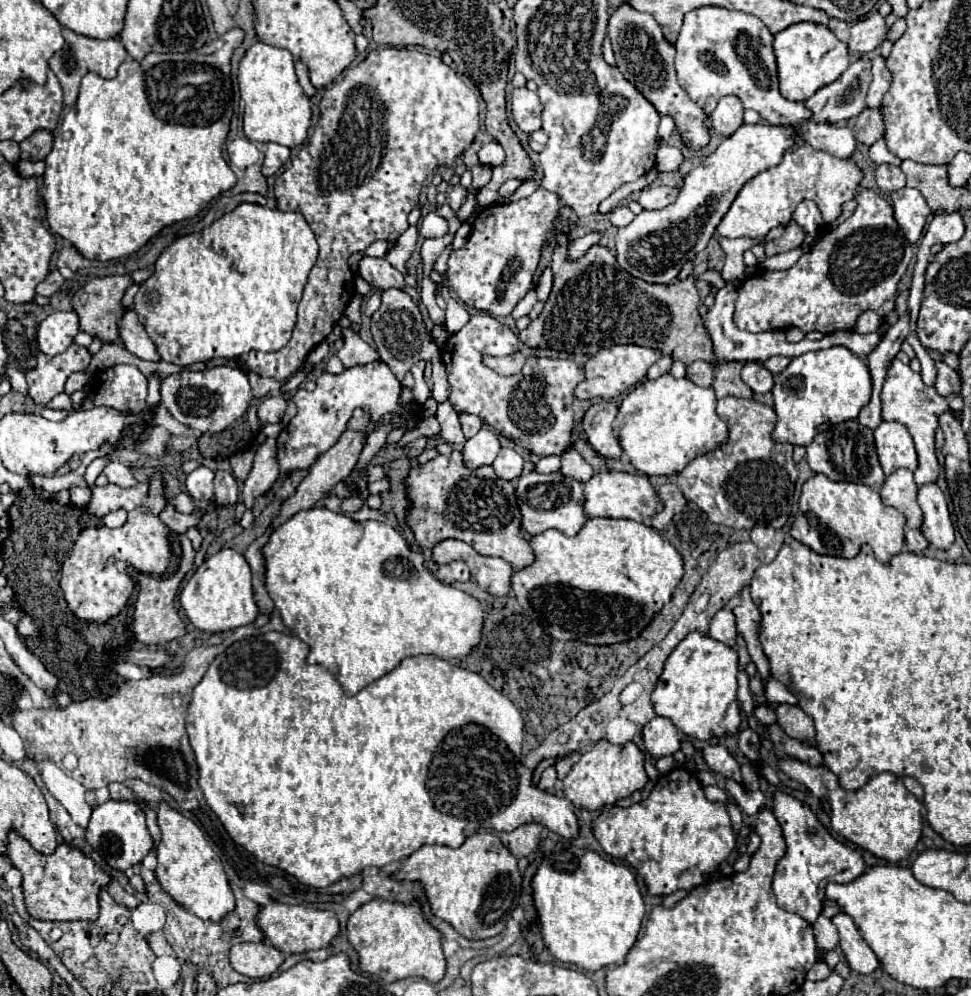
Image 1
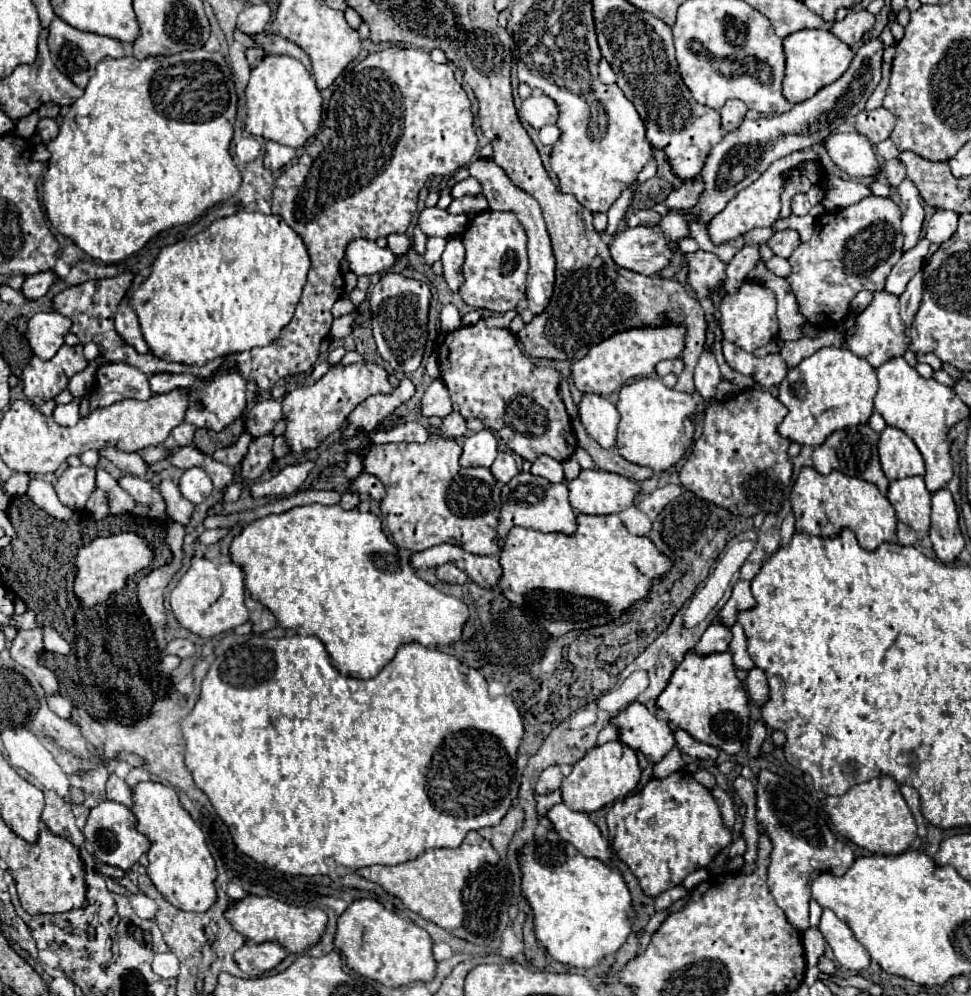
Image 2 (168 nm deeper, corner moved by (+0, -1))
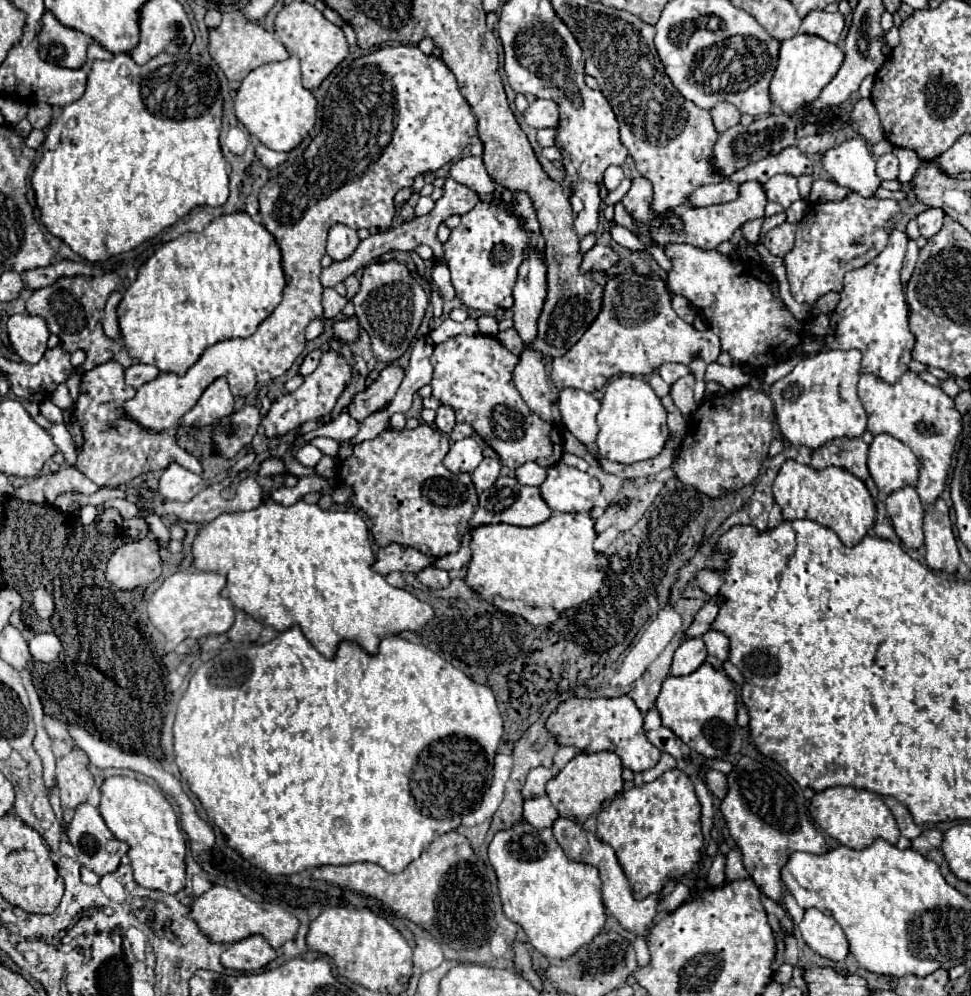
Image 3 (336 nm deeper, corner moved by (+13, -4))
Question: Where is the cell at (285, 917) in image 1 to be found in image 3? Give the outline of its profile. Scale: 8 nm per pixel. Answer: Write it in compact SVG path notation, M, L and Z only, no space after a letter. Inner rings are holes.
M213 885L211 891L197 897L191 905L189 919L193 919L211 941L223 943L223 945L233 945L251 935L261 935L267 939L267 943L273 949L279 949L283 947L285 941L295 939L297 929L299 929L299 919L287 909L275 903L267 903L267 901L251 901L239 891L223 887L223 885Z

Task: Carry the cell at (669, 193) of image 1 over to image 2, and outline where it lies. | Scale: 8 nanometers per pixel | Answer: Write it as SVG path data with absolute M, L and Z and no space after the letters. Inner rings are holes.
M684 182L680 188L672 190L664 204L672 210L680 210L680 208L692 208L694 204L698 204L698 196L704 192L704 184L702 182Z

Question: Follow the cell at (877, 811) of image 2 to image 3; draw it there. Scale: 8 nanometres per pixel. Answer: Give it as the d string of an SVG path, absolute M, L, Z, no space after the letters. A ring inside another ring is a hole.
M831 787L821 793L817 793L809 805L811 817L815 823L833 839L837 839L841 845L851 849L865 849L875 839L885 839L887 843L895 845L899 841L899 829L895 825L895 817L891 815L889 807L883 803L883 799L877 793L871 793L867 789L855 789L855 787Z

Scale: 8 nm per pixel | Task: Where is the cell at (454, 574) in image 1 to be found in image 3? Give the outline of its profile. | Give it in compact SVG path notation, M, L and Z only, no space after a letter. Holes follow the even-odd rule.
M427 567L427 569L419 571L419 573L417 573L417 579L419 579L423 585L431 587L431 589L443 589L443 587L447 587L447 585L451 583L449 573L443 571L443 569L437 569L437 567Z

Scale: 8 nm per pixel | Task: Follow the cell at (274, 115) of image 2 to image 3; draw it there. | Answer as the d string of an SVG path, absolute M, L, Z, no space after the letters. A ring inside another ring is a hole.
M299 59L267 63L253 69L237 89L235 115L265 147L273 151L291 151L299 147L313 129L317 115L317 101L313 93L301 85Z

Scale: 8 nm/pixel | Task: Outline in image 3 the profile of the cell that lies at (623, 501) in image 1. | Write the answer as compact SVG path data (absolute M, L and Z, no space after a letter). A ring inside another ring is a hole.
M557 463L553 467L547 469L547 479L541 485L541 495L545 499L545 503L551 507L553 513L589 513L595 505L593 505L593 497L597 497L601 493L601 483L599 479L591 477L589 473L583 473L575 467L569 467L565 463Z

